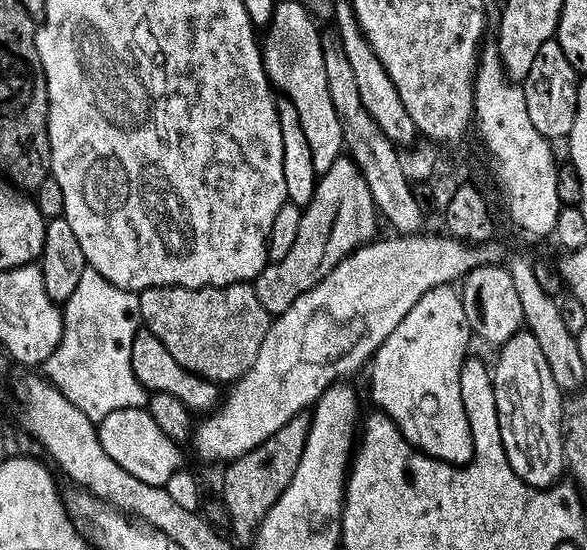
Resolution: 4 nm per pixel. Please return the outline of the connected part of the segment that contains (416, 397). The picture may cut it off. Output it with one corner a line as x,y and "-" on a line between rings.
453,285
437,286
416,304
412,304
412,312
392,328
392,336
380,344
369,363
370,394
379,411
389,416
398,425
407,443
414,446
428,458
439,458
441,462
449,462
452,466
465,466
474,454
474,434
470,431
470,415
468,402
460,388
460,368
468,357
466,345
472,339
472,331
464,316
462,295

